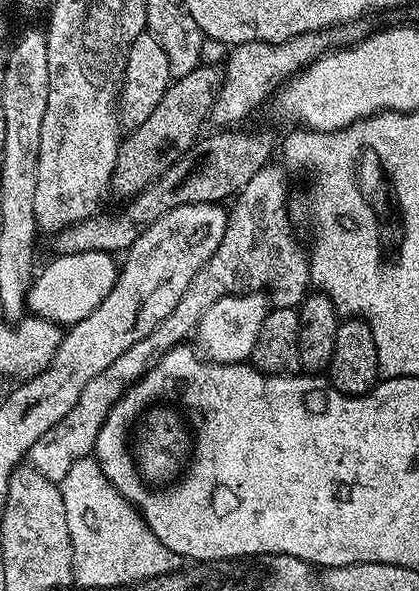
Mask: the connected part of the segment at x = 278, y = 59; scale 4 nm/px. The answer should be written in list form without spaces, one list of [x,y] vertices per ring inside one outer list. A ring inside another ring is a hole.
[[[350,23],[334,27],[328,32],[304,33],[278,45],[256,41],[232,46],[223,62],[223,76],[217,90],[217,98],[213,100],[212,120],[217,120],[221,124],[218,126],[221,127],[229,127],[232,126],[229,125],[232,121],[243,120],[252,109],[259,108],[269,96],[270,100],[286,81],[296,77],[302,69],[312,65],[322,56],[330,48],[329,37],[337,47],[346,43],[356,43],[366,36],[367,29],[363,26],[361,23]]]

